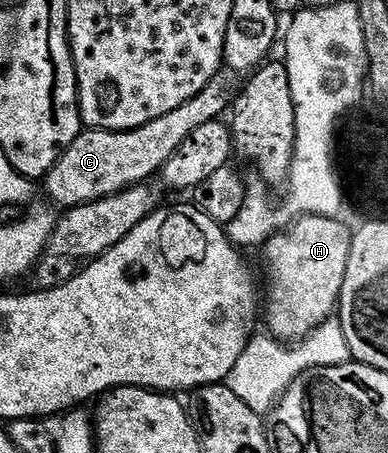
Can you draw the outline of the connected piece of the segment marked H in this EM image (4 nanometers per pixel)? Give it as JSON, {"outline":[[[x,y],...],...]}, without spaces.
{"outline":[[[303,217],[290,233],[281,233],[264,242],[265,273],[269,276],[269,325],[277,339],[305,339],[316,325],[334,316],[338,286],[345,267],[344,220],[332,217]]]}

